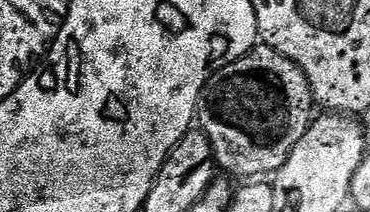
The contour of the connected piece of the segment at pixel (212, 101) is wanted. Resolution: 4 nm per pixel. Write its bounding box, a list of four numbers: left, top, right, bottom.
[203,44,315,180]

